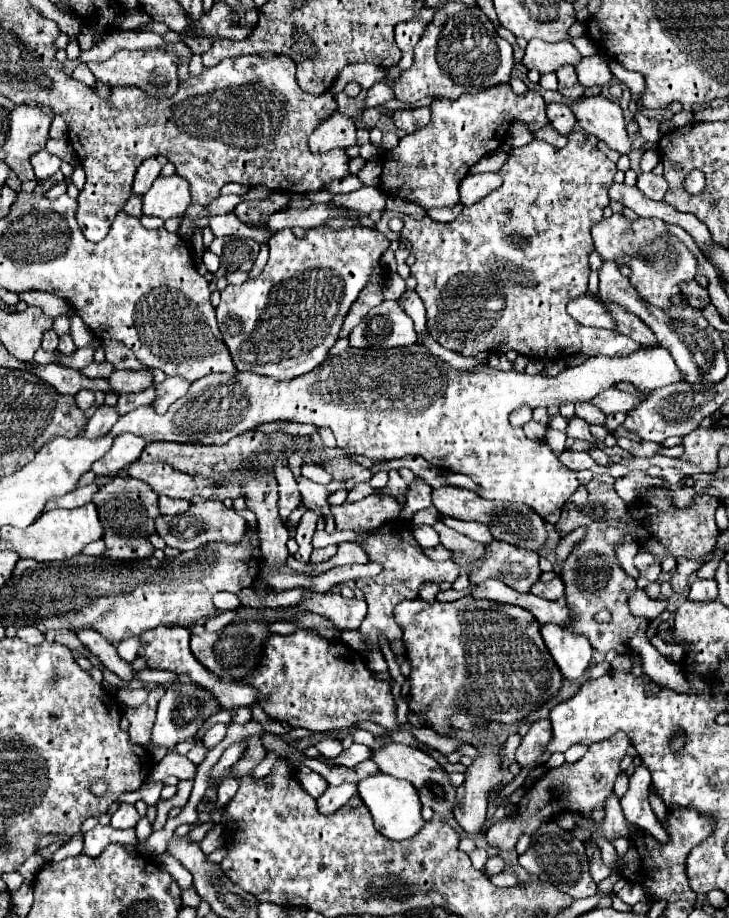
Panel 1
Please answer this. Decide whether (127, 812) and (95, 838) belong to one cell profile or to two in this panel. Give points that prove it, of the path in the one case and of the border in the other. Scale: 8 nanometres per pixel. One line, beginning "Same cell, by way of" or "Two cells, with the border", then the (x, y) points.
Two cells, with the border (110, 824), (112, 827), (114, 827), (114, 829), (119, 830), (135, 828)

